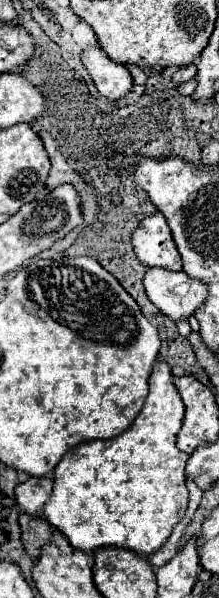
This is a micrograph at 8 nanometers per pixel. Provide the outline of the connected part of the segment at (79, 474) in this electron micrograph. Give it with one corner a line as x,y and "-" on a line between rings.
156,361
152,373
150,373
150,393
146,397
146,403
142,407
142,411
138,413
138,417
134,419
134,423
126,429
126,433
114,437
114,439
106,439
106,441
86,441
82,445
76,445
74,449
70,449
64,459
56,465
54,469
54,491
52,491
52,497
48,499
46,503
46,519
52,527
56,527
58,531
62,531
70,545
78,551
84,551
84,553
94,553
96,549
100,547
120,547
120,549
128,549
128,551
134,551
142,557
150,557
154,555
156,551
160,551
160,547
168,541
168,537
172,535
172,529
176,523
182,521
182,517
186,515
186,509
188,509
188,489
186,489
186,473
184,473
184,467
186,467
186,461
190,455
184,455
184,451
180,451
176,447
176,433
178,429
182,427
182,419
184,419
184,403
172,383
172,371
168,367
168,363
162,363
162,361

